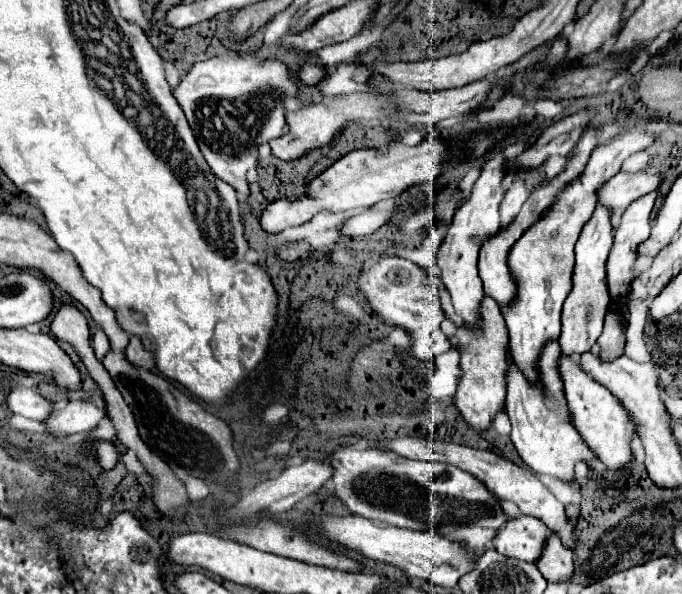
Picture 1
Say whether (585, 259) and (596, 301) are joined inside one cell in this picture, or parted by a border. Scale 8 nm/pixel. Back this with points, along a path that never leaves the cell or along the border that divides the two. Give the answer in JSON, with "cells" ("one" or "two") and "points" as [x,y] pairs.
{"cells":"one","points":[[595,278]]}

